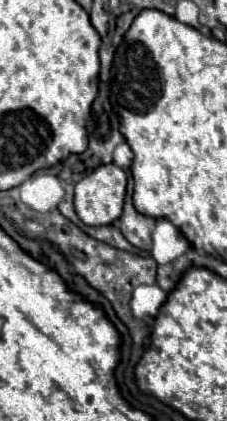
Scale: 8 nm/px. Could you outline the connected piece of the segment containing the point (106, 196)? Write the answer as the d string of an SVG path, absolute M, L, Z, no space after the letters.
M116 164L98 166L74 188L78 218L88 226L112 224L122 214L126 194L126 174Z

